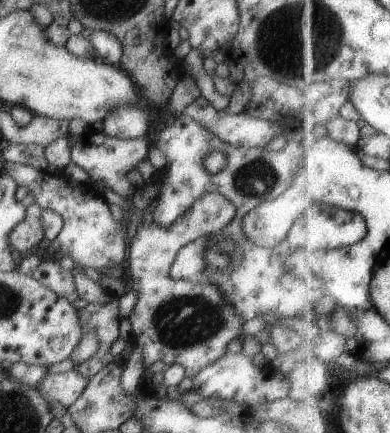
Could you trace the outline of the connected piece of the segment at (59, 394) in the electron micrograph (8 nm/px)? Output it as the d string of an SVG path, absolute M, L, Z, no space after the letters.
M71 369L66 372L47 373L46 378L36 386L36 390L40 391L42 398L49 405L52 401L56 401L68 408L76 402L88 384L89 379Z

